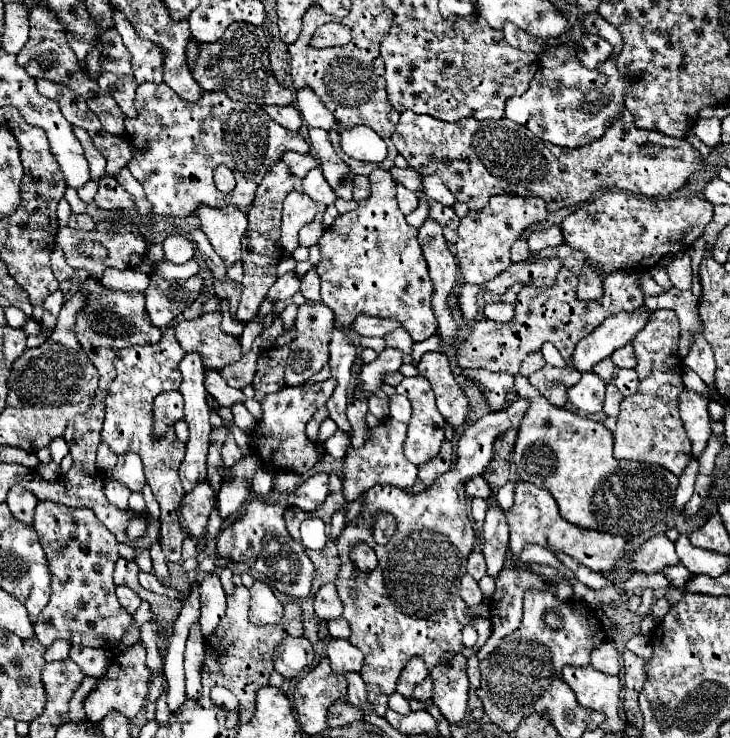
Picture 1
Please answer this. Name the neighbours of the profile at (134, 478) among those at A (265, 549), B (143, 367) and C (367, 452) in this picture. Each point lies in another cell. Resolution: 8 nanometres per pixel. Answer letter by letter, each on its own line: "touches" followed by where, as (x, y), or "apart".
A: apart
B: touches (140, 460)
C: apart

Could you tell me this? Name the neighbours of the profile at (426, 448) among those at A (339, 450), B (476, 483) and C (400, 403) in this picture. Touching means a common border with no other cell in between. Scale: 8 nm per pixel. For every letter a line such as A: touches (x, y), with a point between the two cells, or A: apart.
A: apart
B: apart
C: touches (409, 403)

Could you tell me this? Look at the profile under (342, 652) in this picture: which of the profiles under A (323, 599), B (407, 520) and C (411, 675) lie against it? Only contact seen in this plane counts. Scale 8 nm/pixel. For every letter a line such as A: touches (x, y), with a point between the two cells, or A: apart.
A: apart
B: touches (360, 650)
C: apart

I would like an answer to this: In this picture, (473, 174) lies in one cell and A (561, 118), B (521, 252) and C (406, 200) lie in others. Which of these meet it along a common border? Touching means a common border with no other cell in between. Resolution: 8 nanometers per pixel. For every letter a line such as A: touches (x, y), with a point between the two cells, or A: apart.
A: touches (557, 144)
B: apart
C: apart

